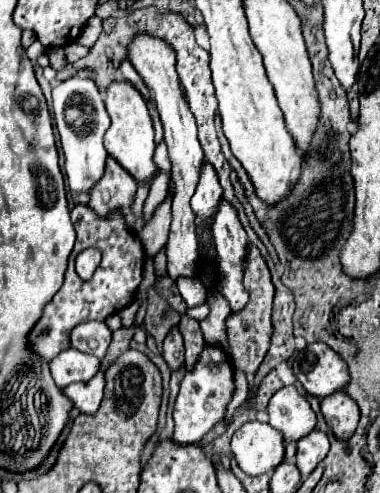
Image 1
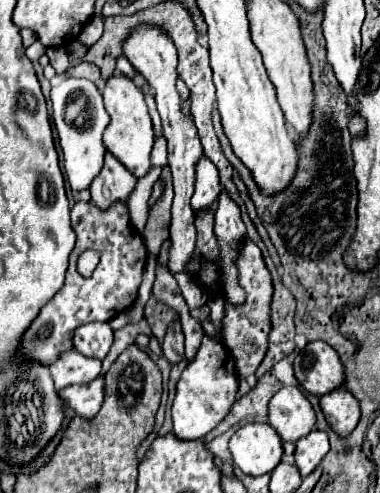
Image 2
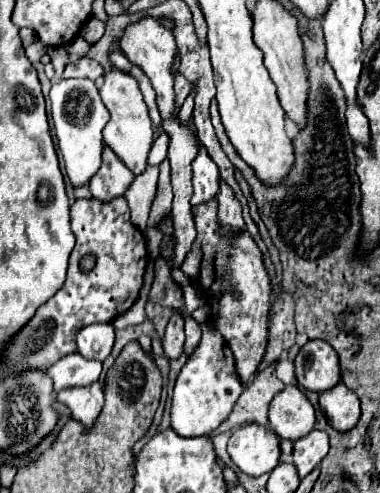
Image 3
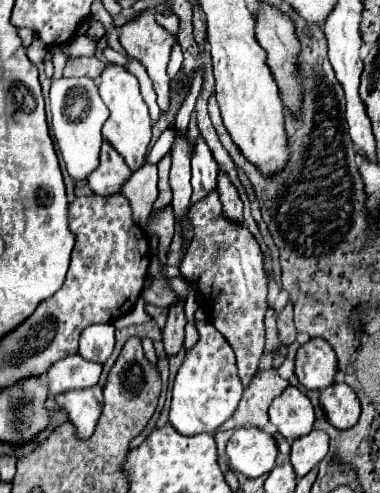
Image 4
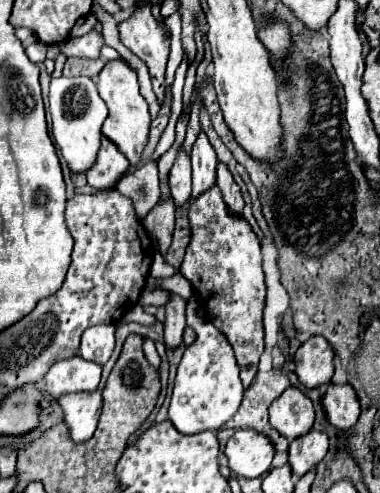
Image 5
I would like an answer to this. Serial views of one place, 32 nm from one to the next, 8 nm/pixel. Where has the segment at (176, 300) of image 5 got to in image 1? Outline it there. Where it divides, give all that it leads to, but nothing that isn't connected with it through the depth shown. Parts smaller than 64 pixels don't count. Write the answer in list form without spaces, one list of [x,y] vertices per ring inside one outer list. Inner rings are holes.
[[[174,326],[172,332],[166,336],[164,346],[162,346],[162,356],[168,362],[170,370],[176,370],[184,362],[184,338],[178,326]]]

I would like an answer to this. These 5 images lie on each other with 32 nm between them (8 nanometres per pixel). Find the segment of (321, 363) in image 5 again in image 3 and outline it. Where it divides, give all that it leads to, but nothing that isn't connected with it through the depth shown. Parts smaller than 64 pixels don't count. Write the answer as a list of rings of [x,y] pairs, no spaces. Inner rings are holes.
[[[308,340],[296,360],[298,384],[312,392],[324,392],[338,384],[340,366],[334,348],[324,340]]]

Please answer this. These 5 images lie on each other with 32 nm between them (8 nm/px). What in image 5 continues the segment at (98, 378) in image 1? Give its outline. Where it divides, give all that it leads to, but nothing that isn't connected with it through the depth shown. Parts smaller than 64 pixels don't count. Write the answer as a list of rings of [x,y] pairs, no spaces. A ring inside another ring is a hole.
[[[100,390],[90,394],[68,394],[58,398],[58,402],[64,410],[64,424],[68,426],[70,438],[74,442],[90,440],[102,410]]]

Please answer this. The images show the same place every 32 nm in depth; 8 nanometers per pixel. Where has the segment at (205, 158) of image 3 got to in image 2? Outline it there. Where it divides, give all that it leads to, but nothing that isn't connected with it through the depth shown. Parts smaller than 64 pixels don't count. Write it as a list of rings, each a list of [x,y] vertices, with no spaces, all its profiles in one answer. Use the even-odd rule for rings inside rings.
[[[202,154],[202,158],[196,162],[196,184],[194,184],[194,196],[192,196],[192,208],[208,208],[216,202],[222,186],[218,180],[216,166]]]

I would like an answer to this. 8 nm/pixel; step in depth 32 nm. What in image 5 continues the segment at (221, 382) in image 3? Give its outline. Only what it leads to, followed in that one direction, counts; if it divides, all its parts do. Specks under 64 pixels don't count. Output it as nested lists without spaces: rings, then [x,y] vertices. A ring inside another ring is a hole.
[[[196,294],[187,301],[186,322],[196,332],[196,340],[186,346],[184,356],[178,366],[178,374],[174,380],[174,392],[168,408],[168,418],[176,430],[182,434],[198,434],[204,430],[220,430],[240,408],[244,398],[244,388],[240,380],[240,368],[236,364],[232,346],[228,344],[226,336],[204,320],[196,316],[199,306]]]

